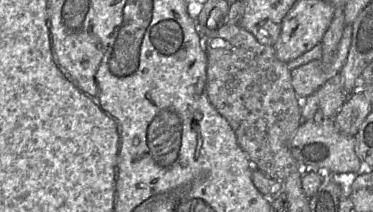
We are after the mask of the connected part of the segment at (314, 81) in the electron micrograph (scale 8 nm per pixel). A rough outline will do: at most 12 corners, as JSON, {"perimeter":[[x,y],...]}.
{"perimeter":[[345,25],[330,64],[314,60],[291,70],[302,101],[341,72],[351,45]]}

